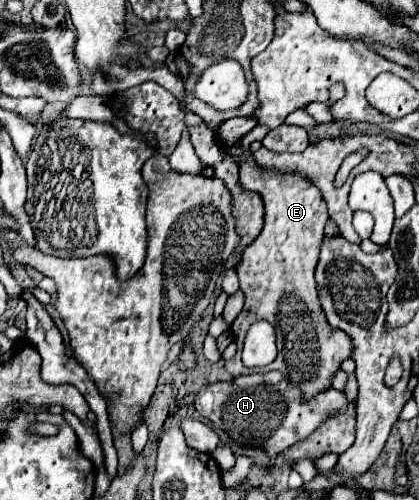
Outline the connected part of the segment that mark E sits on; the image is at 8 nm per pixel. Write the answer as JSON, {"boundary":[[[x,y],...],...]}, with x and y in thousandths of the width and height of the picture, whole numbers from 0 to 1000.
{"boundary":[[[587,304],[587,324],[573,332],[573,368],[625,392],[635,432],[621,472],[582,500],[578,524],[563,536],[573,580],[582,584],[582,620],[568,628],[549,660],[568,696],[578,696],[587,664],[606,644],[644,644],[663,668],[663,716],[640,736],[592,740],[573,720],[578,700],[568,700],[563,712],[539,724],[539,740],[554,756],[592,744],[663,740],[716,776],[721,800],[730,804],[792,776],[792,756],[811,740],[816,720],[840,712],[840,684],[831,668],[783,652],[778,628],[764,616],[749,560],[764,484],[773,480],[773,452],[783,444],[778,404],[768,400],[764,380],[735,360],[706,348],[630,340],[611,332],[597,304]]]}

